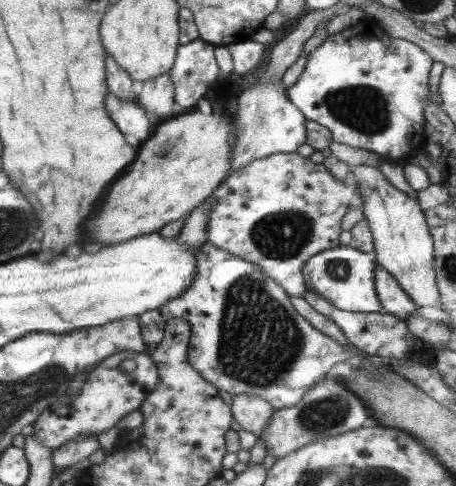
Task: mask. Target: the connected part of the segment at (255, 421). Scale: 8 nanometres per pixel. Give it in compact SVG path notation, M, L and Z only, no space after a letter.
M252 393L232 395L229 408L232 419L240 429L250 432L255 437L260 435L262 429L268 427L268 421L273 417L272 406Z

